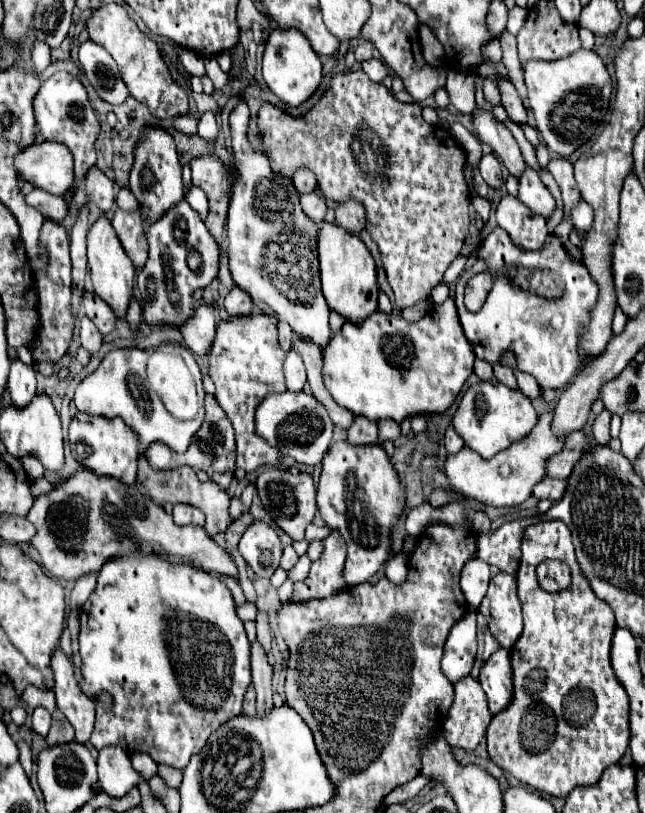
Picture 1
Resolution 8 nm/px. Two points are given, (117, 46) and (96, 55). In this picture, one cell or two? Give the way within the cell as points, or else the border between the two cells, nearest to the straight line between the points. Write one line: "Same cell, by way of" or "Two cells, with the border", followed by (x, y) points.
Two cells, with the border (90, 40), (96, 42), (96, 44), (104, 45), (104, 48), (114, 58), (122, 75)

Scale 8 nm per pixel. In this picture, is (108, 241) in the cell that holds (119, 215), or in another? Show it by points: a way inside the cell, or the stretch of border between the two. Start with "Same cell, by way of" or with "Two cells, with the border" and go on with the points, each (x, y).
Two cells, with the border (112, 222), (112, 226), (128, 258), (132, 260), (132, 264), (134, 264), (136, 269)

